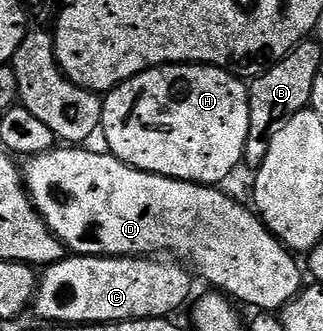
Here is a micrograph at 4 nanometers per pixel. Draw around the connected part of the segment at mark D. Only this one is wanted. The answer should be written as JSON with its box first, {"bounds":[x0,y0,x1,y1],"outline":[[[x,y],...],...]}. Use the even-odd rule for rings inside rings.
{"bounds":[25,148,305,312],"outline":[[[56,148],[54,150],[50,150],[49,152],[45,152],[44,154],[36,154],[34,156],[28,157],[25,162],[25,185],[27,188],[27,193],[31,196],[31,203],[33,203],[36,208],[39,209],[39,214],[42,218],[47,222],[47,227],[50,228],[54,234],[62,240],[64,246],[67,247],[68,251],[72,255],[75,256],[90,256],[92,258],[142,258],[144,256],[174,256],[176,259],[182,260],[196,275],[200,274],[201,277],[204,278],[205,281],[208,282],[208,287],[214,288],[216,291],[222,292],[226,297],[234,300],[236,303],[242,304],[244,302],[247,306],[256,306],[254,309],[259,312],[279,312],[282,311],[283,307],[287,305],[287,303],[292,302],[292,300],[299,295],[300,290],[304,289],[305,281],[303,282],[303,274],[299,271],[299,266],[295,263],[296,255],[292,253],[292,251],[288,250],[286,246],[283,245],[282,242],[279,241],[278,238],[275,237],[274,234],[271,233],[270,230],[267,229],[266,226],[263,225],[263,219],[259,217],[258,213],[250,205],[242,206],[241,203],[238,202],[235,198],[230,198],[227,194],[222,194],[222,189],[216,188],[215,186],[201,186],[198,182],[182,182],[181,180],[177,180],[176,178],[166,178],[165,176],[161,176],[160,174],[150,174],[149,172],[145,172],[144,170],[135,170],[129,164],[125,164],[121,161],[121,159],[115,157],[114,154],[110,152],[102,152],[103,154],[98,154],[95,150],[83,150],[87,148]]]}

